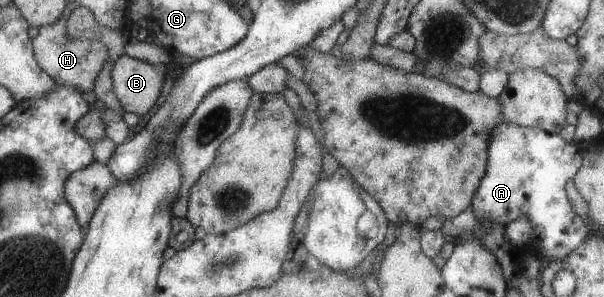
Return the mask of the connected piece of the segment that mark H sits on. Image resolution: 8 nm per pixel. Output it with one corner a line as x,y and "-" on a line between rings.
65,18
42,26
32,39
34,59
54,80
77,88
80,93
92,90
94,78
103,66
108,50
100,41
93,39
69,40
65,30

